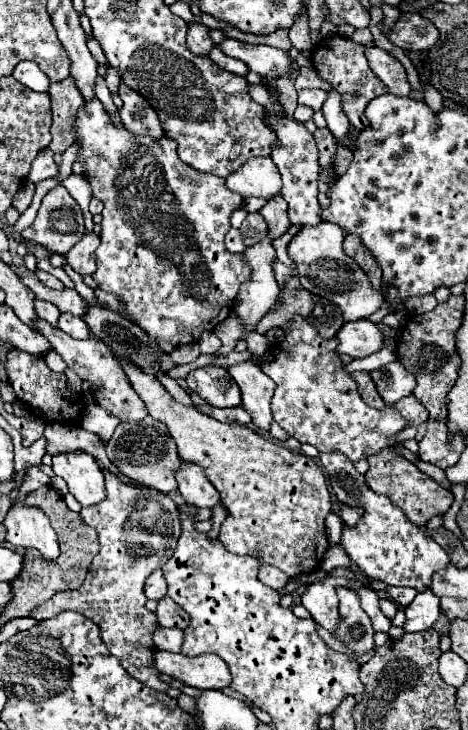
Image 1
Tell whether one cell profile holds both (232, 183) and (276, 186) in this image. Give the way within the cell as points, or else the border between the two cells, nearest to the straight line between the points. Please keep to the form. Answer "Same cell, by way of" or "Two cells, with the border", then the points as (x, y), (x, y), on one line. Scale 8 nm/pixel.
Same cell, by way of (243, 181)

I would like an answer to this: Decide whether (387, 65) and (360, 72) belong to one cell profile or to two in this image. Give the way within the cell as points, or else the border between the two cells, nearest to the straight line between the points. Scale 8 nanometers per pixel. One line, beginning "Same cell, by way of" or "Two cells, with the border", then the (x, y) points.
Two cells, with the border (364, 47), (364, 53), (367, 57), (369, 66), (373, 69), (373, 72), (383, 81), (383, 84), (385, 84), (385, 86), (389, 88), (389, 93)

